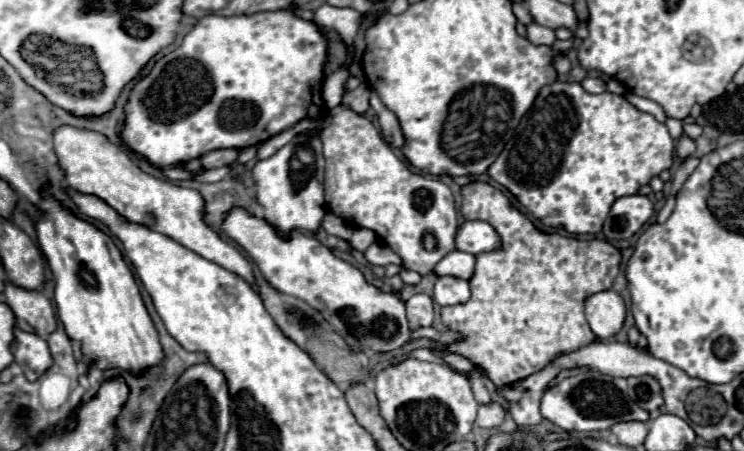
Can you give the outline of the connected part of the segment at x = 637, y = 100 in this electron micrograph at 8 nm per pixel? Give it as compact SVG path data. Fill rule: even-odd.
M627 92L625 94L625 100L629 102L629 104L633 104L637 110L641 110L641 112L647 112L647 114L653 114L659 122L665 122L665 112L663 112L663 108L659 108L659 104L655 104L653 100L649 100L649 98L641 98L641 96L637 96L637 94L633 94L633 92Z

